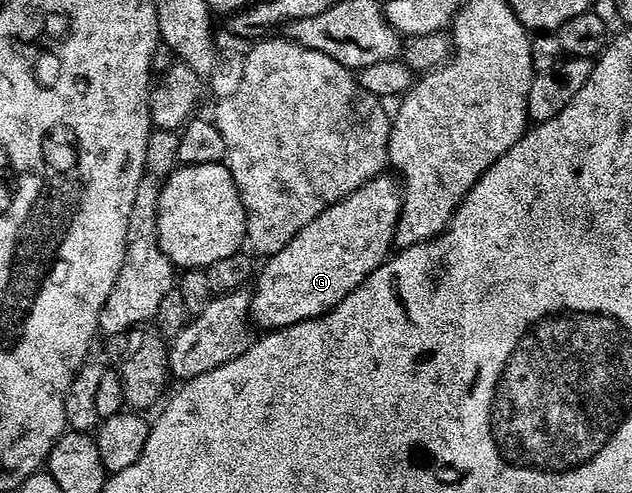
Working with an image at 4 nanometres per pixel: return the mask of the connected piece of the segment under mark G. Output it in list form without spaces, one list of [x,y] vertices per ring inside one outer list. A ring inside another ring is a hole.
[[[387,174],[372,177],[362,184],[353,194],[341,198],[333,206],[329,206],[309,226],[301,226],[297,234],[277,254],[266,257],[262,261],[263,269],[258,269],[254,277],[255,289],[249,292],[249,320],[259,330],[274,330],[288,328],[297,322],[305,322],[317,318],[328,312],[341,298],[345,298],[374,268],[380,268],[384,260],[388,259],[389,246],[391,247],[395,236],[395,223],[399,220],[401,207],[401,192],[396,181],[390,180]]]

